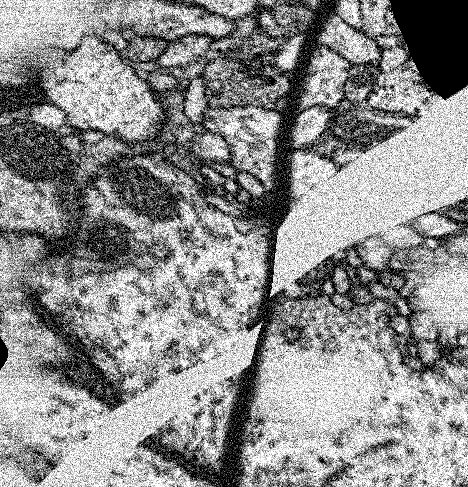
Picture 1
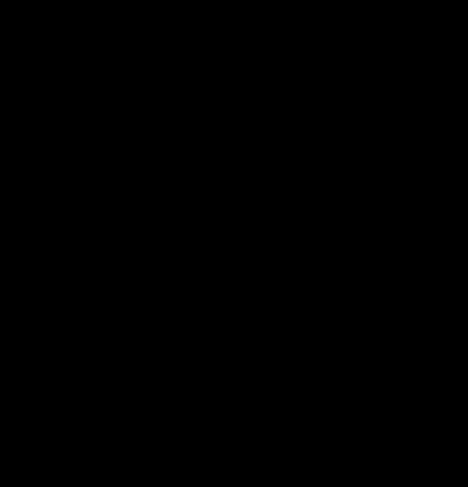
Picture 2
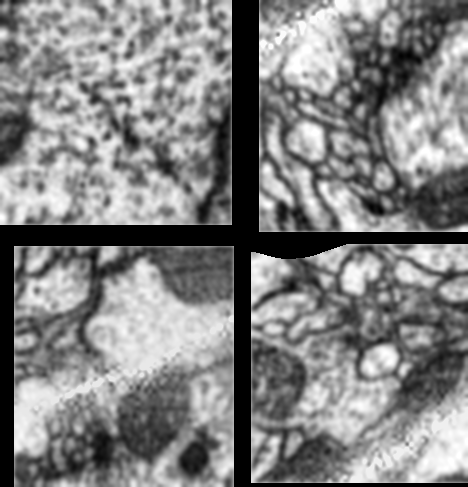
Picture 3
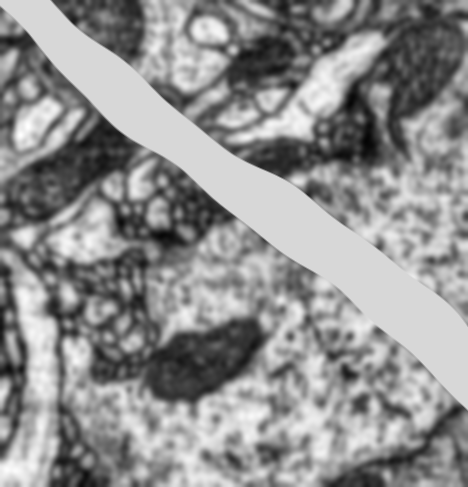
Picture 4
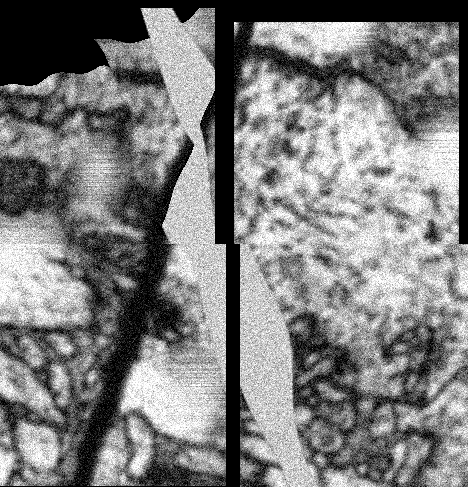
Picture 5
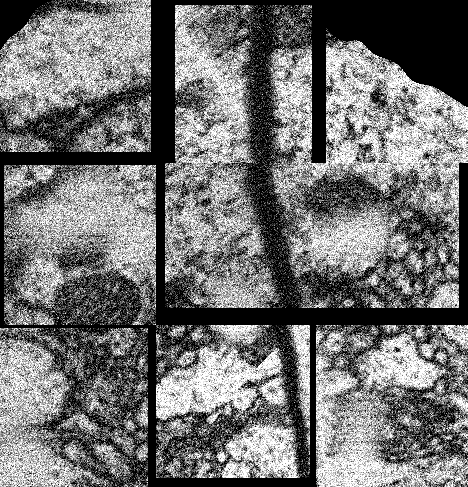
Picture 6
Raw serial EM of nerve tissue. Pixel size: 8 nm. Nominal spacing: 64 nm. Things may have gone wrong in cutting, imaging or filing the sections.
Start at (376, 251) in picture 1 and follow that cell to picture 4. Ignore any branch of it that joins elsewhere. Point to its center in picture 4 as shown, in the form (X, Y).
(159, 220)

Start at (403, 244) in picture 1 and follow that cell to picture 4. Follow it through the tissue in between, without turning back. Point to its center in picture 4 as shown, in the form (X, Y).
(140, 182)

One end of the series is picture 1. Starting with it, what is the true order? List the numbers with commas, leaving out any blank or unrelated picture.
1, 5, 6, 3, 4

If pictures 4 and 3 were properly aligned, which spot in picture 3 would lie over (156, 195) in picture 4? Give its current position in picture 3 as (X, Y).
(393, 7)

